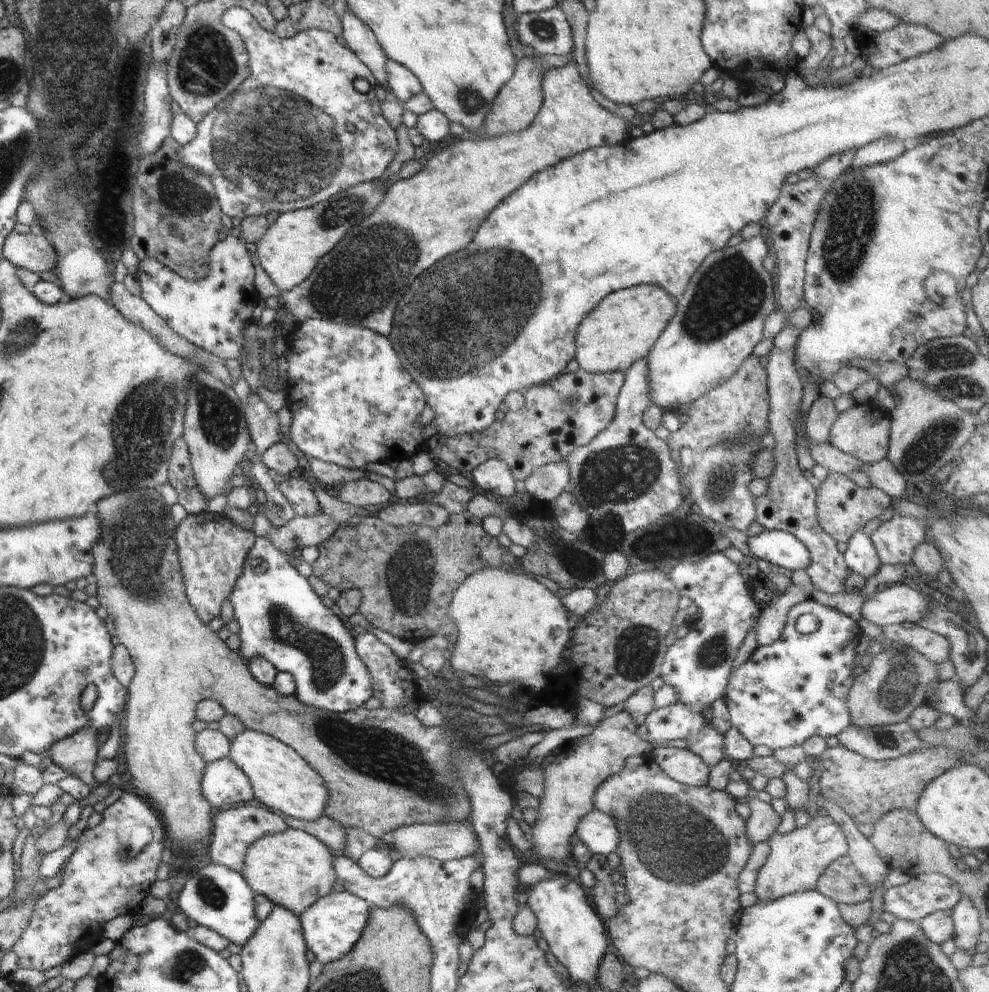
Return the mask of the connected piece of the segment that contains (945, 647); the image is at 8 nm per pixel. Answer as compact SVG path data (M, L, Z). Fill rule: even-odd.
M898 624L880 627L882 636L890 641L902 642L922 653L934 663L942 663L950 658L948 638L917 625L906 629Z

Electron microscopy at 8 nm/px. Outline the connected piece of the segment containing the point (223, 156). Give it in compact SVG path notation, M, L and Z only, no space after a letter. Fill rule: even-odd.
M239 7L226 8L222 24L244 38L250 76L237 91L216 104L212 113L198 122L196 136L188 144L176 148L176 154L192 172L200 172L212 181L224 215L242 221L248 216L267 215L270 211L284 213L308 209L356 184L375 181L386 172L398 144L392 126L380 110L379 83L340 37L309 29L289 38L280 38L274 31L260 28L255 19ZM358 78L368 81L368 92L360 93L354 88L354 81Z

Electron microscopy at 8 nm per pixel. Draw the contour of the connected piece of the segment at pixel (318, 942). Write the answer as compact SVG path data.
M347 891L331 892L328 896L320 898L298 917L307 950L311 950L318 962L322 964L329 964L343 958L362 936L368 918L372 914L372 908L366 900Z

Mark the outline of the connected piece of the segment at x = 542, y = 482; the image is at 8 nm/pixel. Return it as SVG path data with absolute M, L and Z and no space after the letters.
M566 460L558 464L548 464L542 468L536 468L530 478L525 481L525 491L533 498L541 499L546 504L551 505L554 500L561 496L568 487L570 476L568 474L568 464Z

